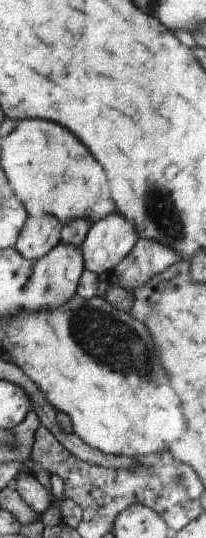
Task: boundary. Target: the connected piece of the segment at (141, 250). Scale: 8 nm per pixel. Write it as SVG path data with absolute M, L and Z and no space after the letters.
M138 239L131 252L107 275L109 283L117 283L124 289L133 290L141 288L152 276L164 271L167 267L181 260L177 251L170 249L159 241Z

